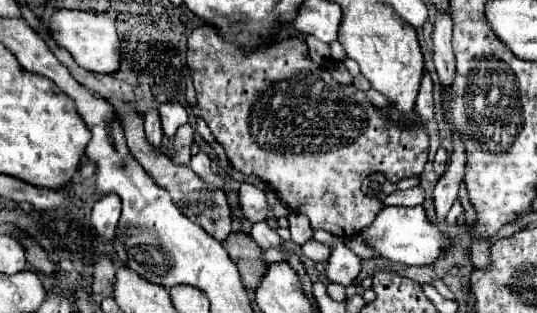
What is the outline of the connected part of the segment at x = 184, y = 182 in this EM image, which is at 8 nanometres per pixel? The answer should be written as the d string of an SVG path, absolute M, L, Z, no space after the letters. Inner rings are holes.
M119 109L121 111L121 117L123 117L123 129L125 129L125 137L127 137L127 145L129 145L129 151L133 153L133 157L139 161L139 165L155 179L155 183L163 189L169 191L173 203L193 221L197 223L199 227L203 227L211 237L215 237L217 241L225 241L227 235L231 233L233 229L233 219L231 219L231 211L229 211L229 203L227 203L227 197L223 195L223 191L219 189L213 189L209 183L201 181L187 165L175 165L171 163L169 157L165 157L163 153L157 155L147 139L145 139L145 133L143 133L143 119L137 115L135 109Z

